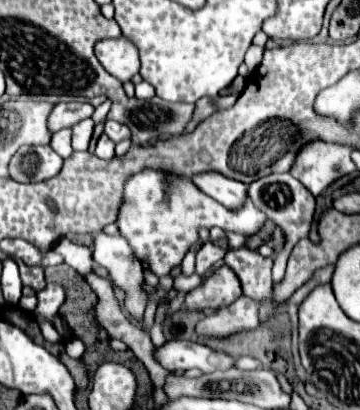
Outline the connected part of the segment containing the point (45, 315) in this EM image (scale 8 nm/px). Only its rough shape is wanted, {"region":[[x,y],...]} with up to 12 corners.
{"region":[[51,282],[37,292],[37,320],[53,320],[65,302],[65,288]]}

